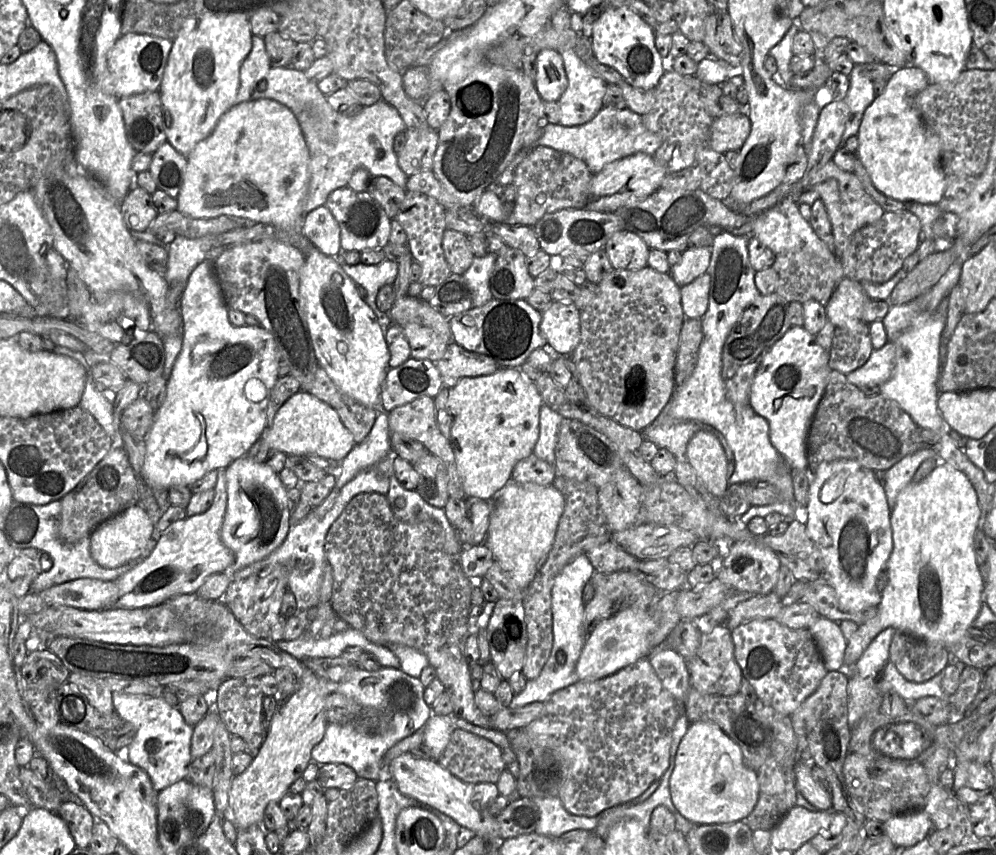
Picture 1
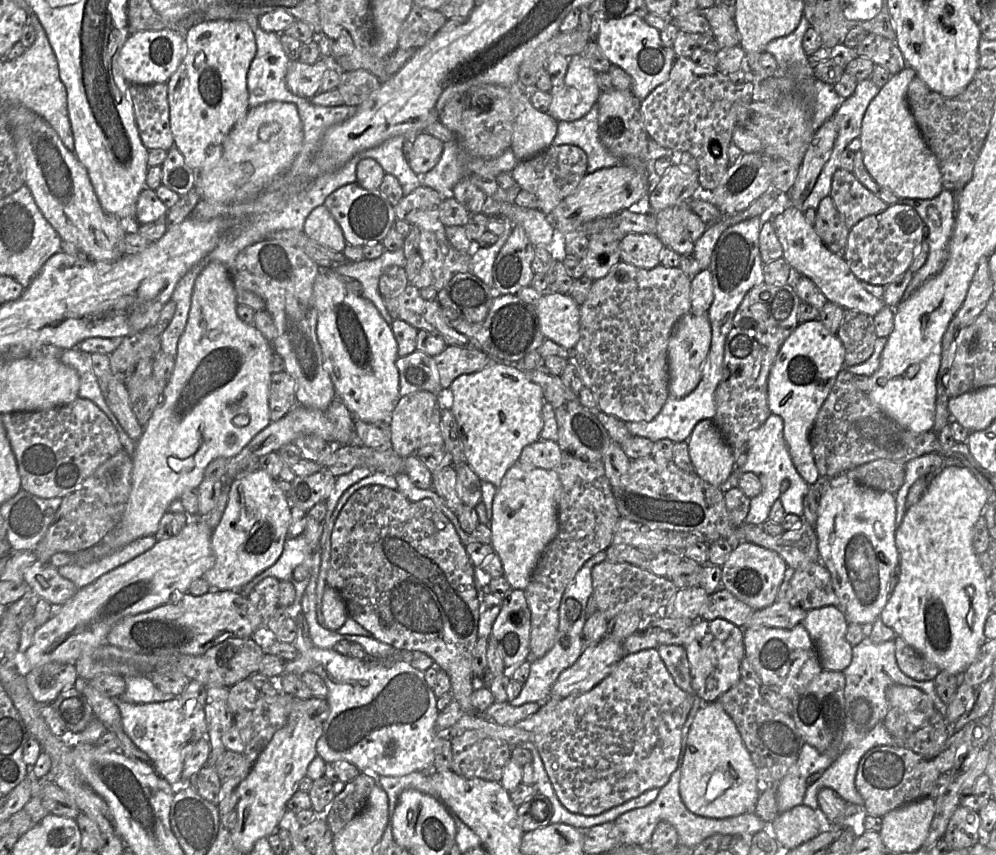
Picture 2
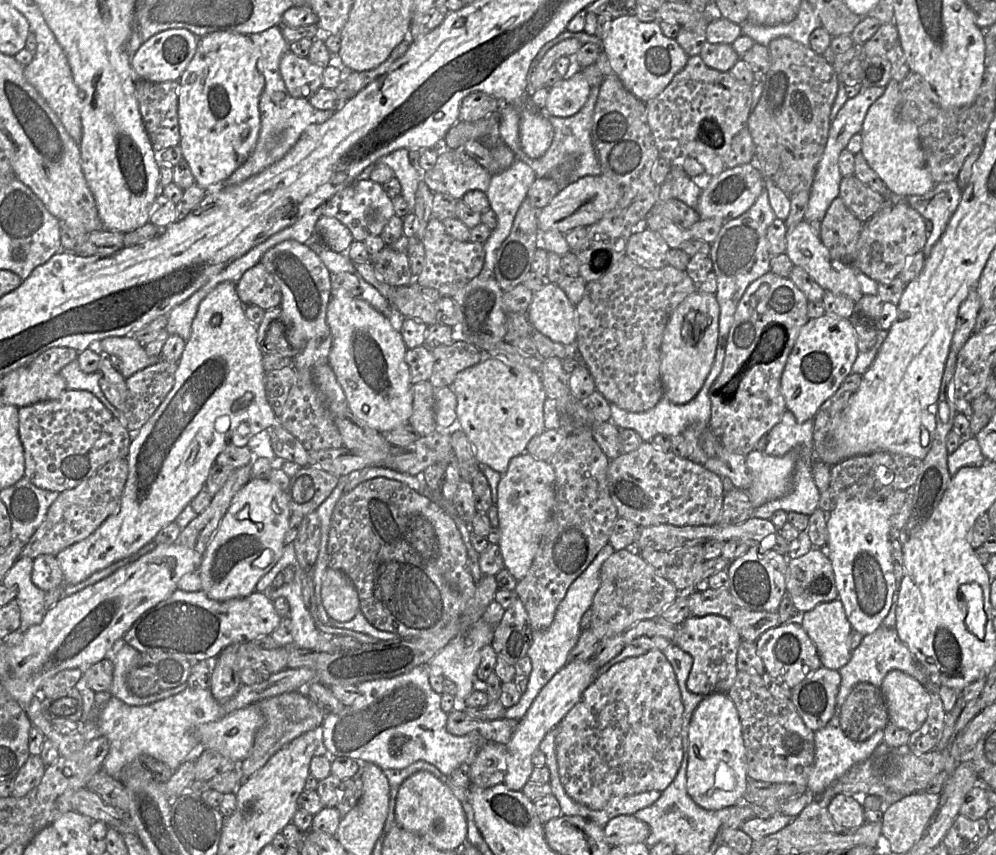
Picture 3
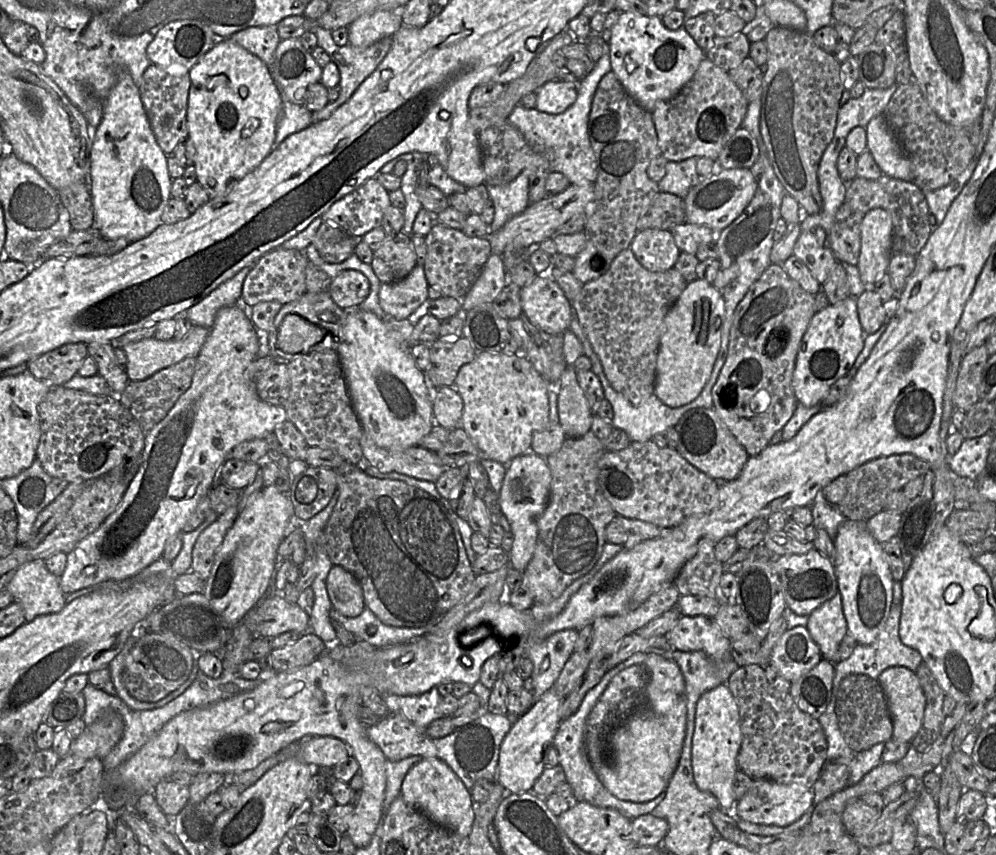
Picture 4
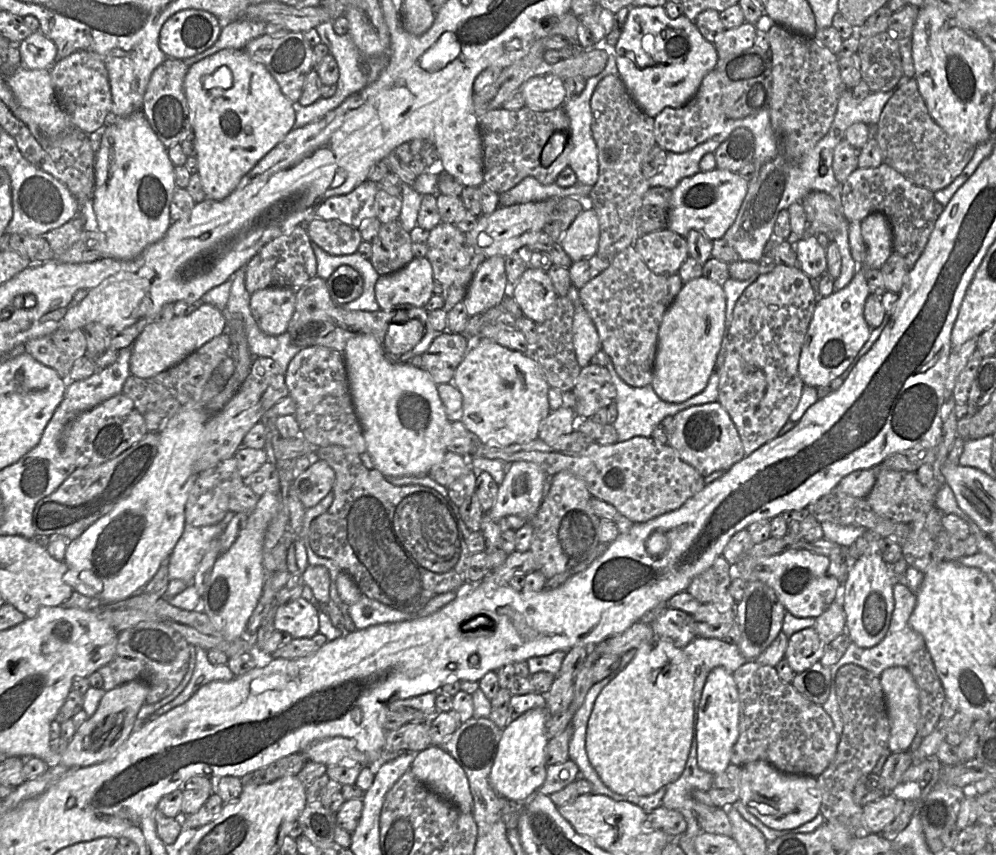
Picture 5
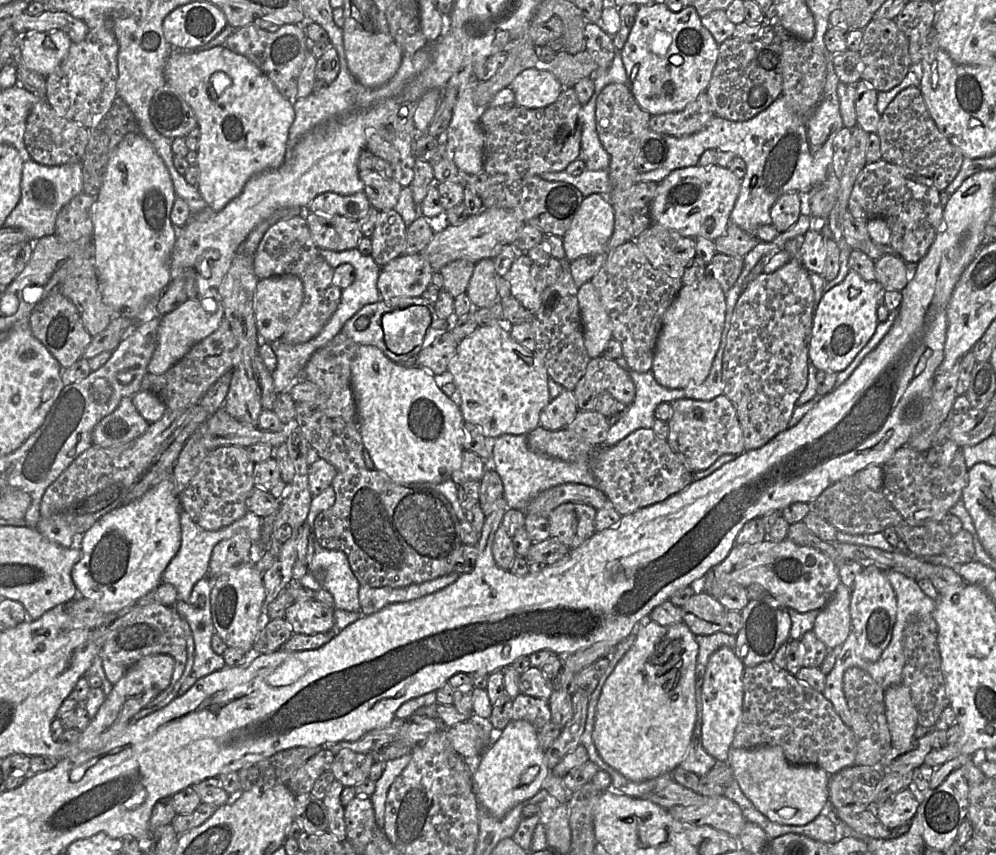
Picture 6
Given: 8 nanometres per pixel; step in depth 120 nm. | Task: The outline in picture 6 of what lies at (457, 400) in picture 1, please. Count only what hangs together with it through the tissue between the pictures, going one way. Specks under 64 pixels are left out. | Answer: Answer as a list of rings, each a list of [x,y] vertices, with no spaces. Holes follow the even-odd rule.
[[[481,325],[471,335],[458,343],[457,350],[448,365],[453,383],[459,393],[459,406],[464,421],[478,427],[488,439],[503,434],[527,435],[539,425],[540,413],[551,398],[548,389],[549,375],[534,351],[518,344],[509,333],[509,326]]]

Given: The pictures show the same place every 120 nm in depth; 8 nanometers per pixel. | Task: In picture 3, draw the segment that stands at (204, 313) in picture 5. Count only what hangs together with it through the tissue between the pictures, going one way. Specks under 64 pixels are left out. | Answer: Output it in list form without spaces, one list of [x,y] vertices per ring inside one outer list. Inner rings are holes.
[[[107,337],[94,348],[102,355],[117,355],[121,359],[120,372],[125,379],[160,360],[160,357],[147,355],[144,345],[132,337]]]

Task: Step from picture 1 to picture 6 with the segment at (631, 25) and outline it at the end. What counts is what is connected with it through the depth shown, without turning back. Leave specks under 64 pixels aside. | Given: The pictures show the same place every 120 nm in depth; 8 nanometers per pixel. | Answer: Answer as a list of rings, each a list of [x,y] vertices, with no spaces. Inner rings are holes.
[[[663,2],[639,6],[627,41],[620,51],[628,86],[639,106],[651,116],[678,112],[707,90],[719,55],[719,44],[701,23],[696,9],[684,6],[679,12],[671,11]]]

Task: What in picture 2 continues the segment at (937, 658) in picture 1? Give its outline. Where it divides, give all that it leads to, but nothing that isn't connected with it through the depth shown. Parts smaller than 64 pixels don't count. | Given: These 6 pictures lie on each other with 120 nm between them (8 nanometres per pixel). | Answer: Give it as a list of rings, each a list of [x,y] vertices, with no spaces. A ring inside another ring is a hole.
[[[895,636],[895,657],[900,670],[917,681],[934,680],[940,669],[921,656],[901,637]]]

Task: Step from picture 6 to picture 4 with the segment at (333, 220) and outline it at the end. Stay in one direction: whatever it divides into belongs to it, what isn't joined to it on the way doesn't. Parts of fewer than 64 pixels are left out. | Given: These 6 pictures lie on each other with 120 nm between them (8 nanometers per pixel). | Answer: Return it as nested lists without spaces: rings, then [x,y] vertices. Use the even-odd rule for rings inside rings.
[[[324,221],[318,228],[313,244],[322,259],[328,263],[341,263],[355,250],[358,240],[339,226]]]

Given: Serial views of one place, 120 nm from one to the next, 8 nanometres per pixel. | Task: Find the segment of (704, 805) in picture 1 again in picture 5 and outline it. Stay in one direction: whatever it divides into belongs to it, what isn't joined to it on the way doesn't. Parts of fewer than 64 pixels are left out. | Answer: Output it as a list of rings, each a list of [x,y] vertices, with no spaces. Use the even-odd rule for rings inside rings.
[[[723,667],[708,675],[699,703],[697,721],[697,763],[713,775],[722,773],[730,764],[733,747],[739,737],[739,697],[733,675]]]

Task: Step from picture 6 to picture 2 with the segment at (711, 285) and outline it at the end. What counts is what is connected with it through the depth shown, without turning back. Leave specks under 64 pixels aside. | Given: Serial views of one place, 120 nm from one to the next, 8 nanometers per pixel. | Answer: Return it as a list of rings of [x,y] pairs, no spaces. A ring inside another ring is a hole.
[[[690,311],[675,324],[667,349],[669,395],[683,398],[697,387],[702,377],[702,366],[710,350],[711,336],[711,324],[707,314],[694,314]]]

